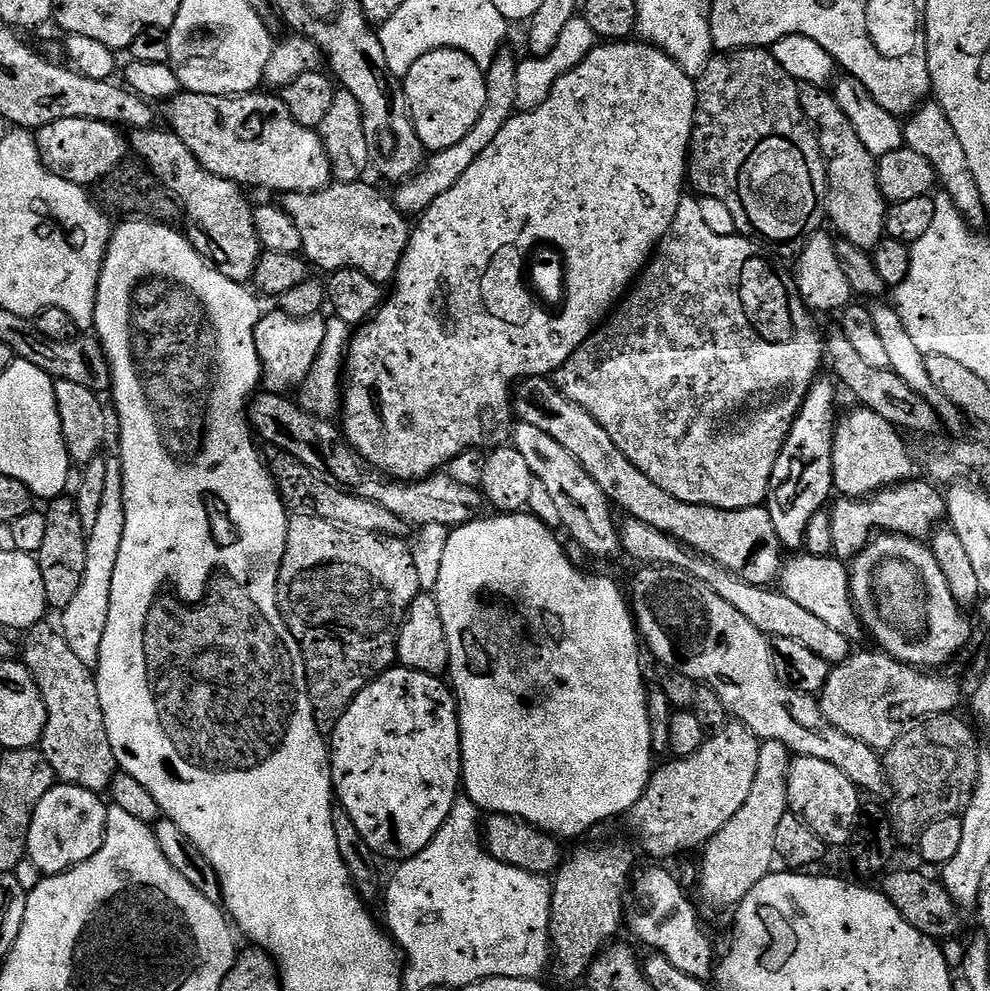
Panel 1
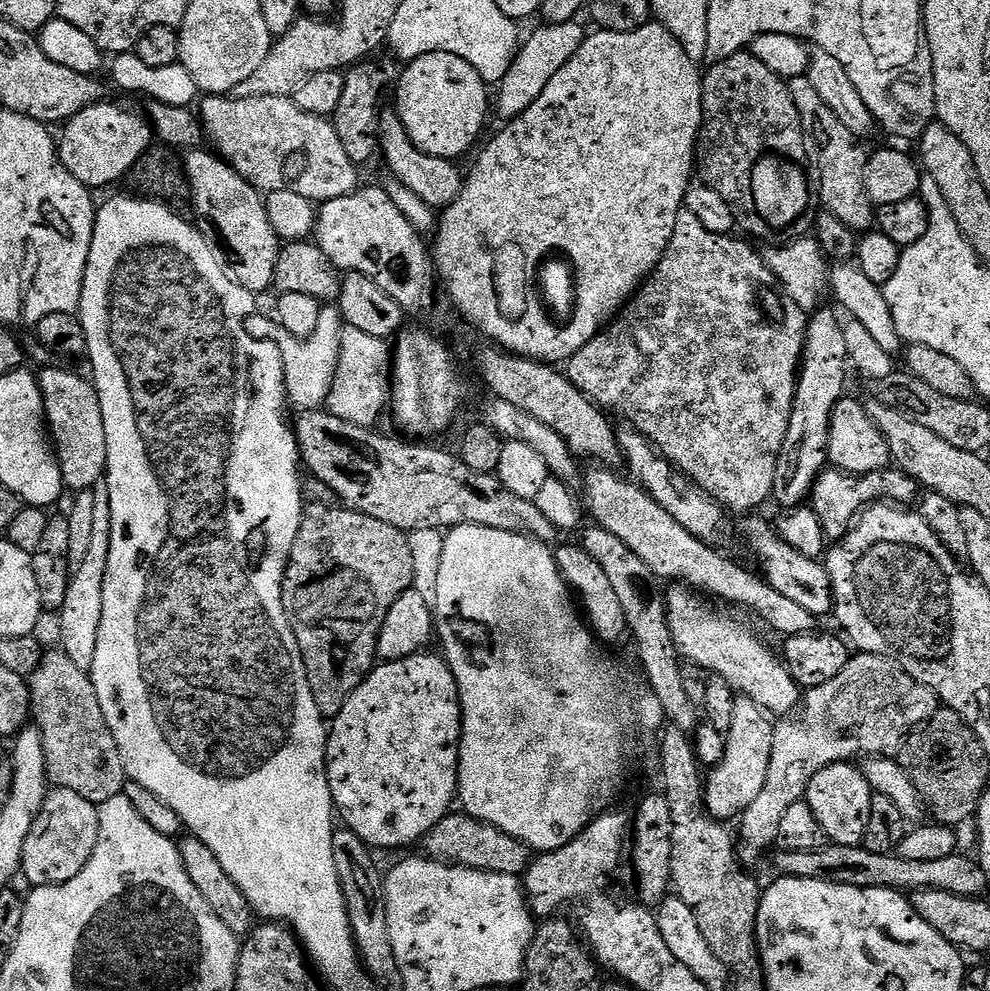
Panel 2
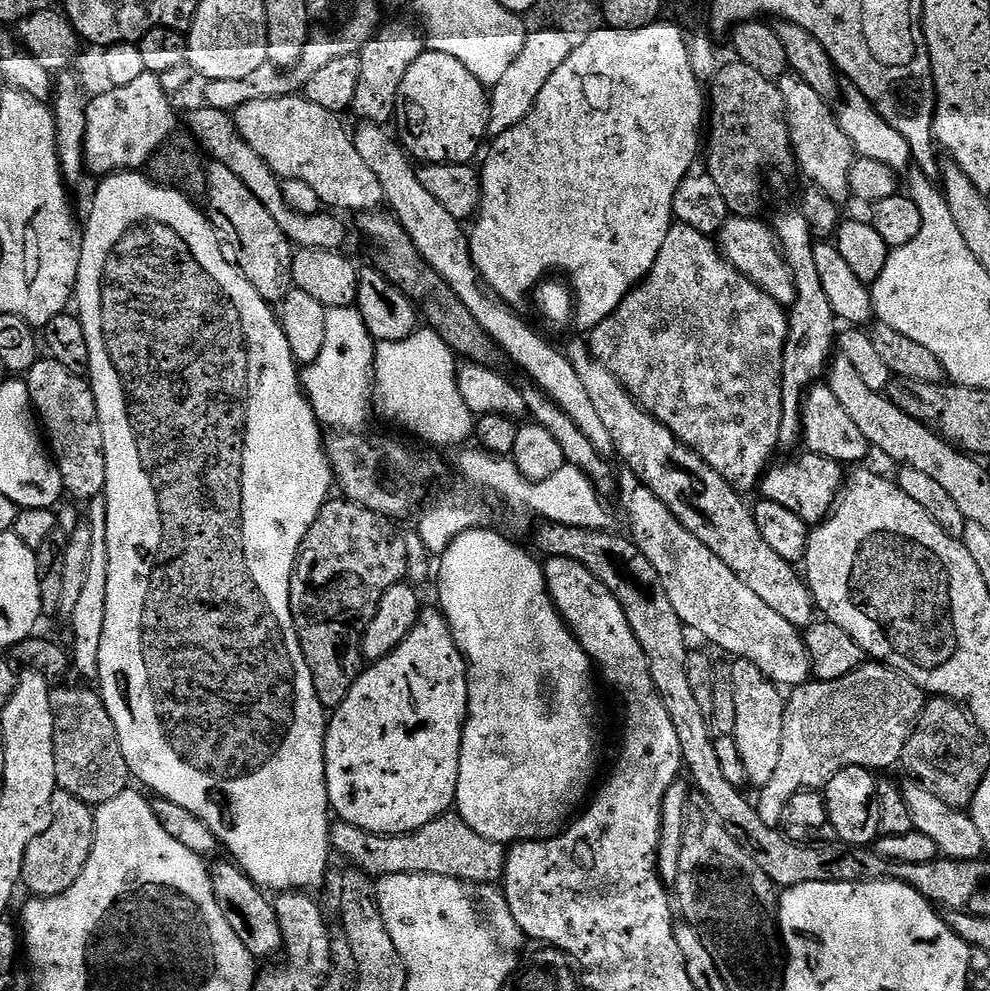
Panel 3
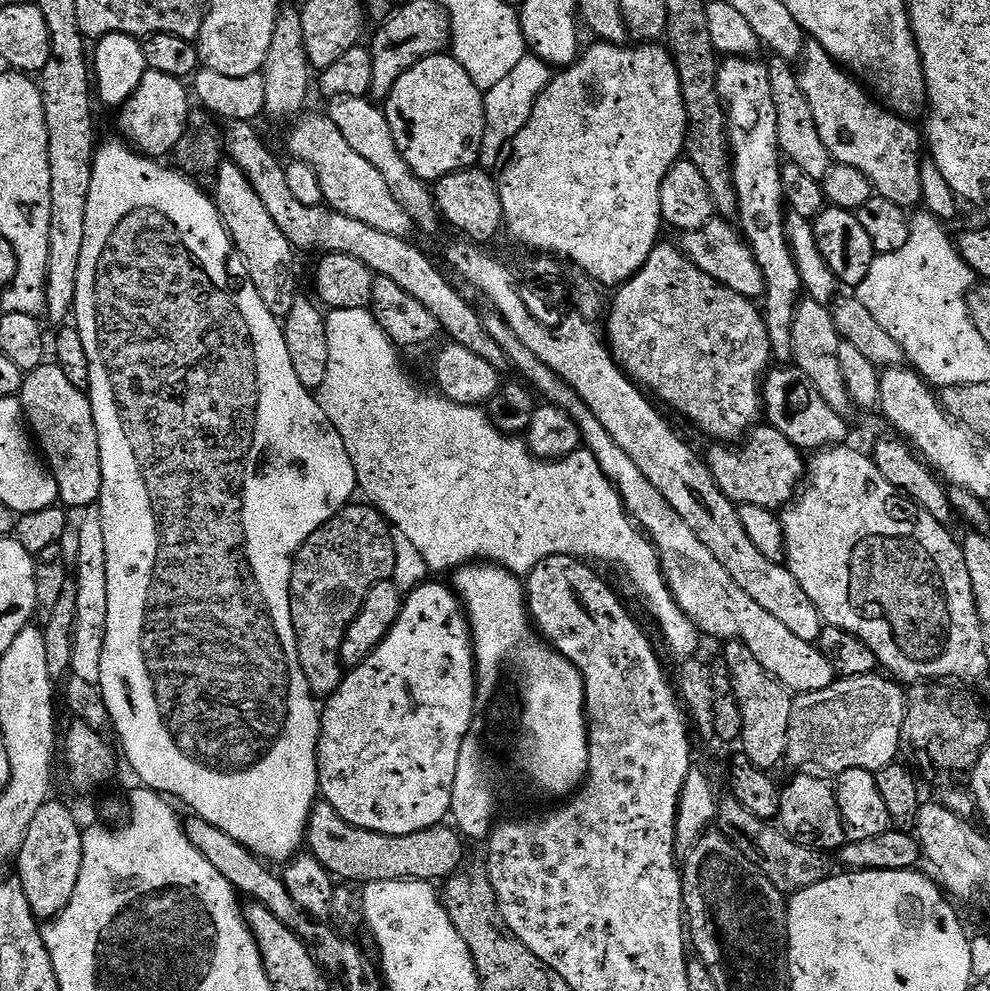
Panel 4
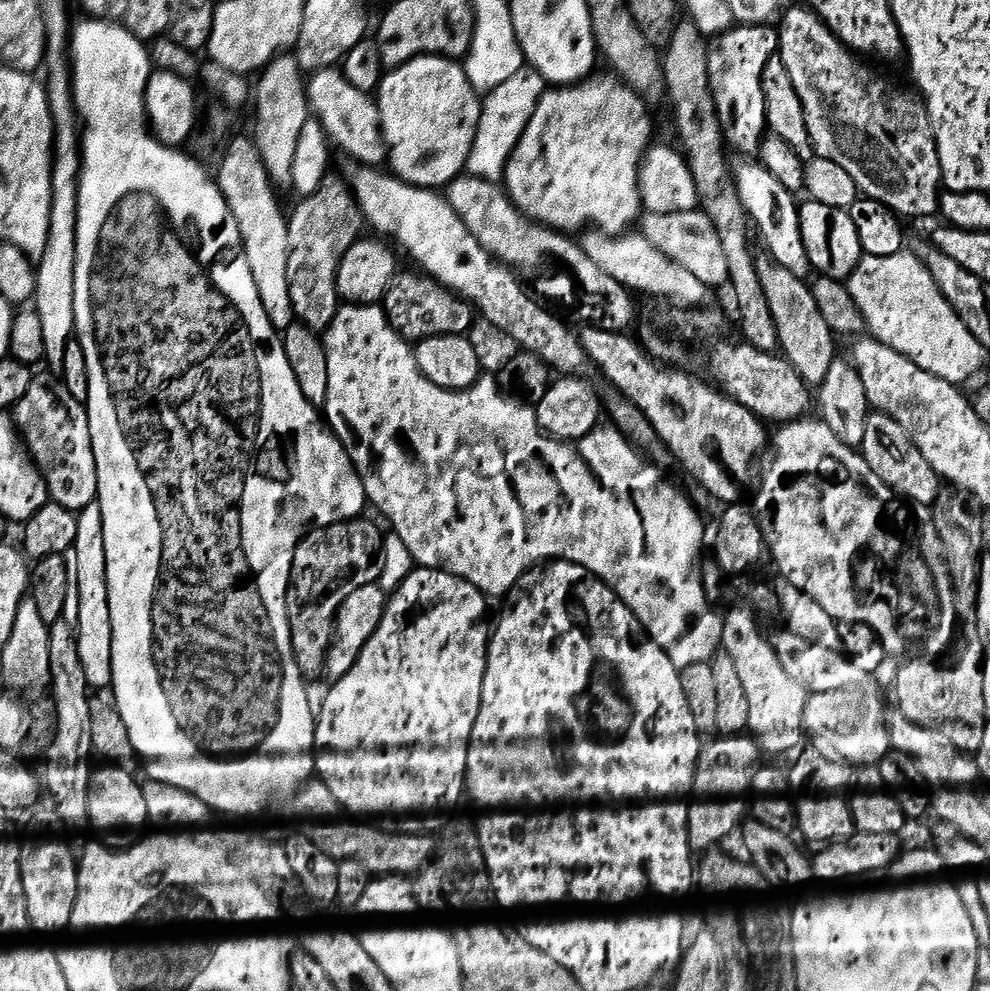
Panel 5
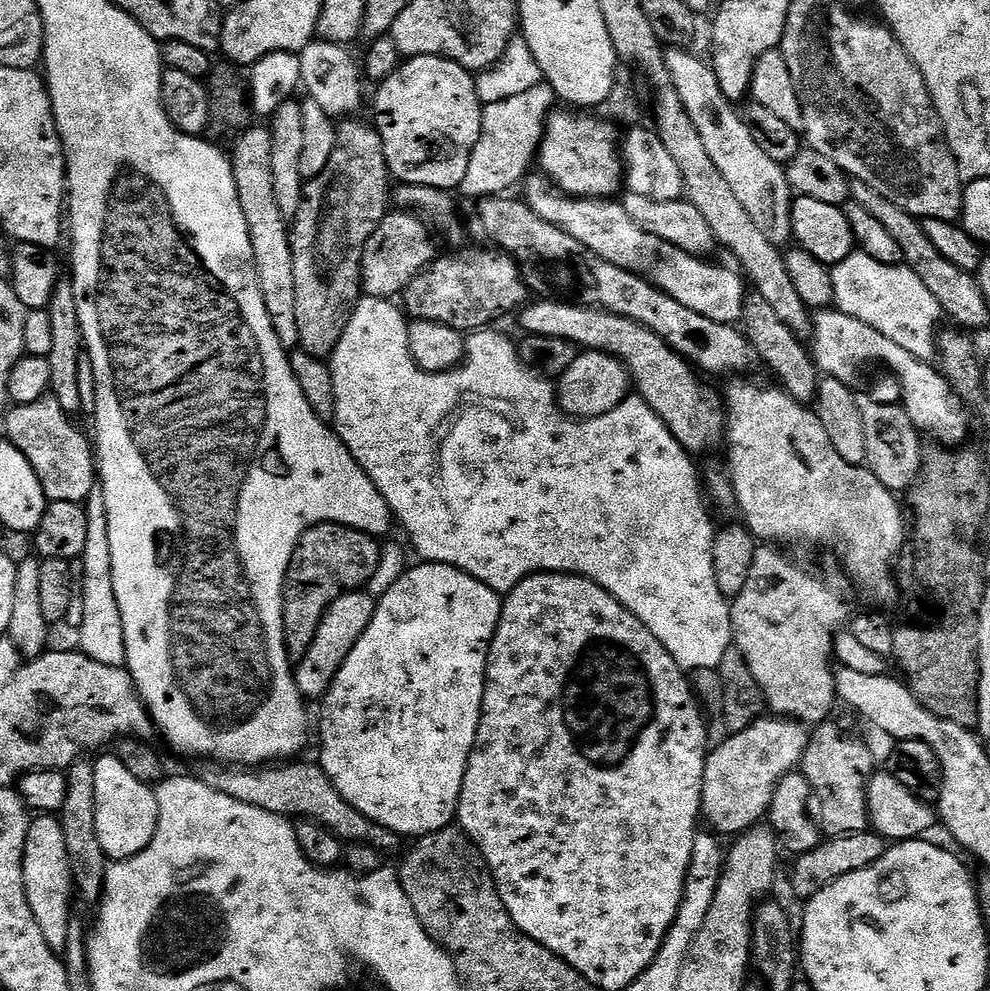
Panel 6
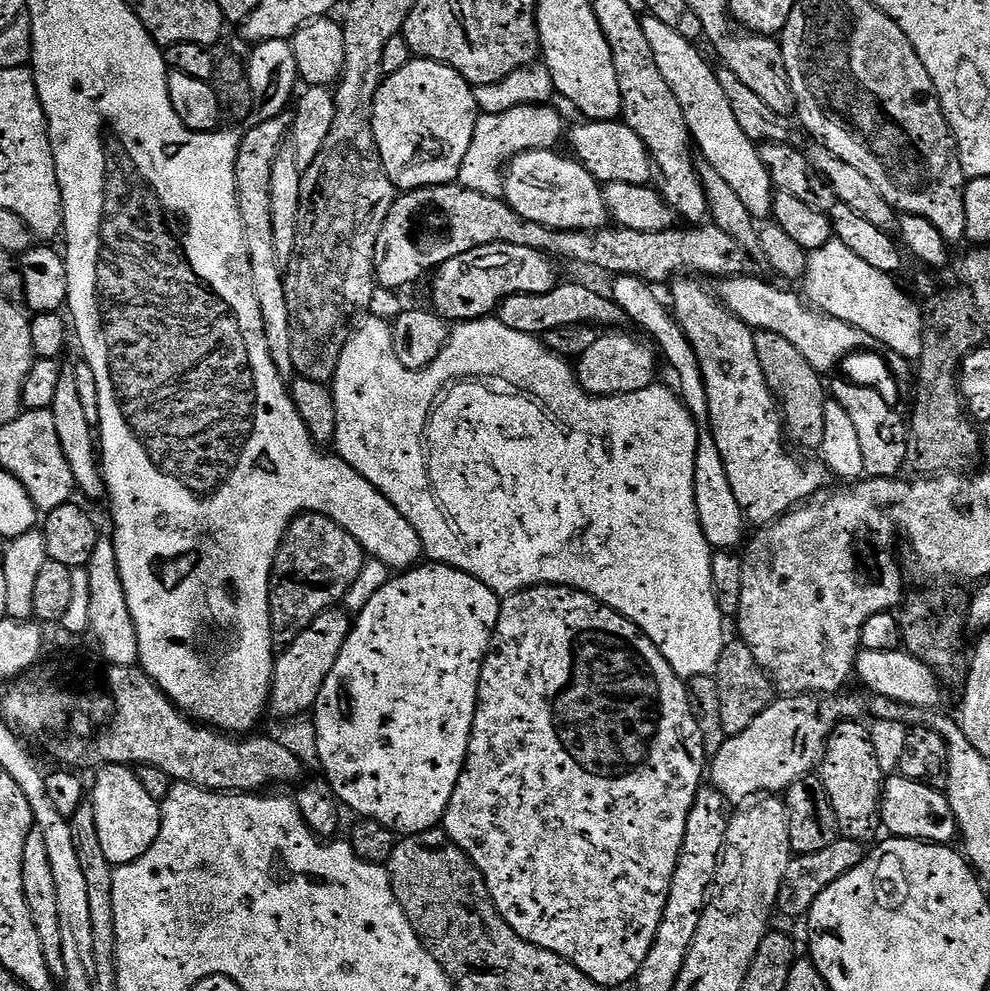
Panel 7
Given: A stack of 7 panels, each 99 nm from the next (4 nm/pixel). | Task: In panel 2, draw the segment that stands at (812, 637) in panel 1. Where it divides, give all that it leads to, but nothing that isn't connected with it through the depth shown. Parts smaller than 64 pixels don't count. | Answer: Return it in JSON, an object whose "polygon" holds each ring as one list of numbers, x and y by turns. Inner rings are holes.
{"polygon":[[592,466,592,469,587,472,588,469,582,476,584,496,588,499,588,508,592,511,593,518,596,519,593,520,595,527,610,530,610,534,615,534,625,546,630,546,630,550,634,550,634,554,638,554,638,558,642,558,642,562,646,562,648,569,661,581,685,582,698,590,706,588,712,595,718,596,730,604,737,604,738,607,745,608,746,611,753,612,756,616,761,616,774,631,781,632,781,637,784,638,812,634,817,631,818,620,817,617,810,614,810,610,798,606,798,602,793,602,791,598,778,594,778,590,774,590,774,586,770,586,767,580,761,578,757,573,756,577,750,569,735,564,728,556,723,556,719,552,721,550,719,547,706,544,694,534,690,534,690,530,686,530,686,526,682,526,682,522,677,522,671,514,666,514,666,510,662,510,662,506,658,506,658,502,654,502,651,494,645,492,627,475,619,476,619,471,603,466]]}

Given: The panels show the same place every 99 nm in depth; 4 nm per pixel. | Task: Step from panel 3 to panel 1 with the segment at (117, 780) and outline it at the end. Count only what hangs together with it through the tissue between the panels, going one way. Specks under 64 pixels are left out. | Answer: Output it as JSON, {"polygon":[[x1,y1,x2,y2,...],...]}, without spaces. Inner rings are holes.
{"polygon":[[41,622,27,629,24,648,22,644,22,663,30,670,42,694,42,702,46,702,48,725,38,747,46,762,50,762,59,783,107,793,118,765,114,750,110,750,110,734,104,725,95,671,88,668,86,662,81,662,74,650,70,650,70,642,66,642,63,631,56,629,55,632,46,625]]}

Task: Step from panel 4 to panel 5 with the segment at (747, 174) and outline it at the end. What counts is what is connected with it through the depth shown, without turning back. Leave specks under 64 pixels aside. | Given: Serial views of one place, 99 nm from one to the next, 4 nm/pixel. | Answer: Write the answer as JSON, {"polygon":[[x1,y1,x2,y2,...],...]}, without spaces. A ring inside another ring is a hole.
{"polygon":[[746,24,734,26,728,32,723,32,715,37,714,46,708,49,708,70,710,86,716,84,713,90,714,98,720,96,717,104,717,114,720,116,721,126,727,143,732,144,741,152,744,158,752,158,760,151,760,145,764,143,764,137,769,131,768,127,768,103,764,97,764,67,770,62,772,56,780,50,781,33,775,32,775,27,761,26,759,24]]}

